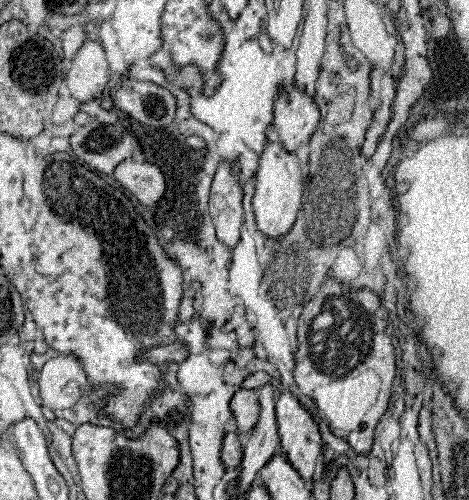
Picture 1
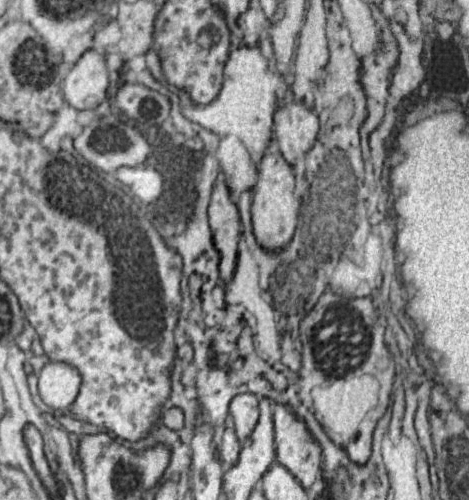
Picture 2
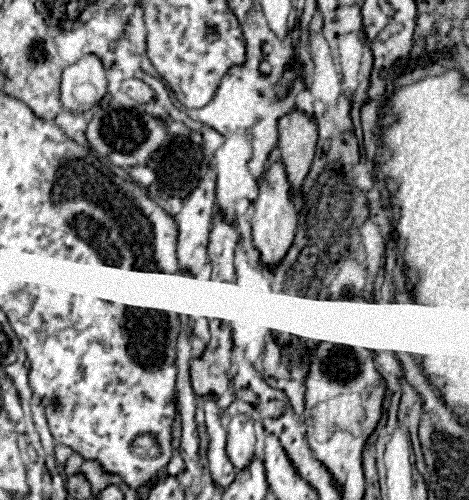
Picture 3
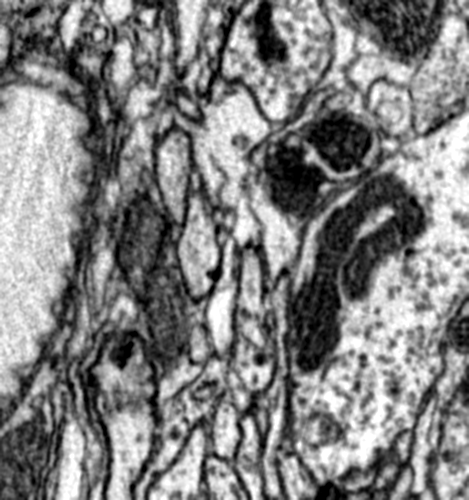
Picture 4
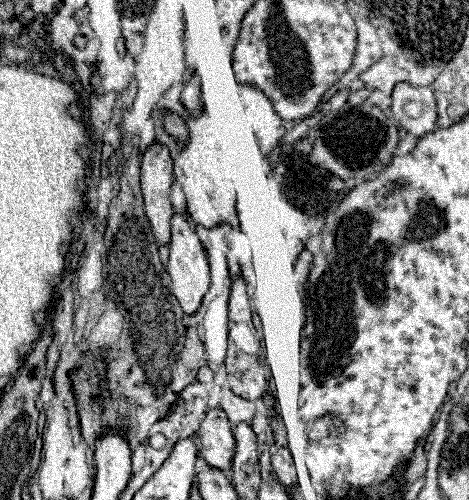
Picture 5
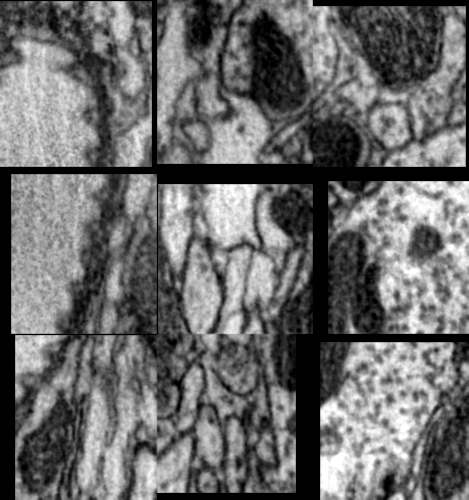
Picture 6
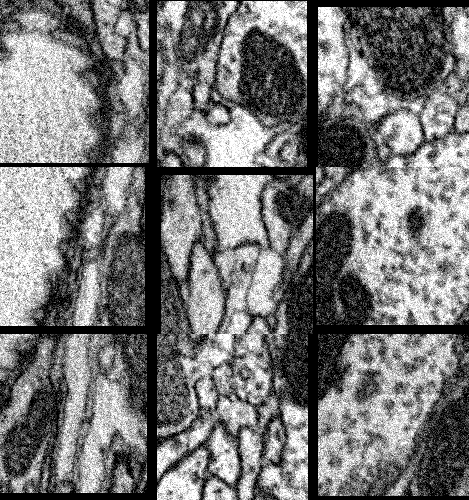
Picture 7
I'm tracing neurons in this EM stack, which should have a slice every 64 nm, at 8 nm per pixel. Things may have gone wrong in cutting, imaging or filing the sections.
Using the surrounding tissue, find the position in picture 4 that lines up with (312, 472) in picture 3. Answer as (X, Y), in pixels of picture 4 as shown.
(154, 459)

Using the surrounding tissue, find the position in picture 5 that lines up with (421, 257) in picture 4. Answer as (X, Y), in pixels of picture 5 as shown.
(441, 251)

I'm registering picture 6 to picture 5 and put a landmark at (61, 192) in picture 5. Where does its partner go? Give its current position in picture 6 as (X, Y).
(80, 197)

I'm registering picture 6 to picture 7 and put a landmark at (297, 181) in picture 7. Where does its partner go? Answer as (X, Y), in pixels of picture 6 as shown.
(294, 190)

